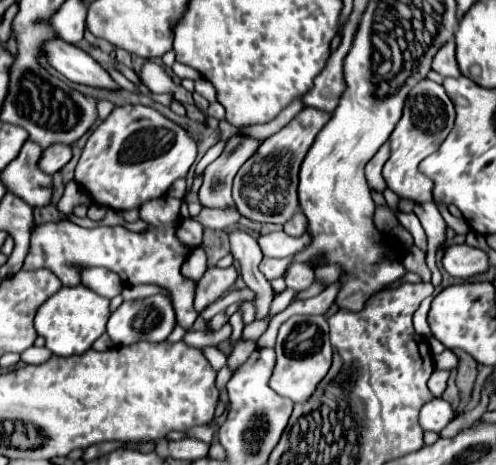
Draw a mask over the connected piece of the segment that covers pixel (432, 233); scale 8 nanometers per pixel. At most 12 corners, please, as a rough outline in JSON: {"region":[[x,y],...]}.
{"region":[[416,204],[427,236],[426,263],[434,287],[442,275],[436,250],[446,242],[446,222],[436,204]]}

